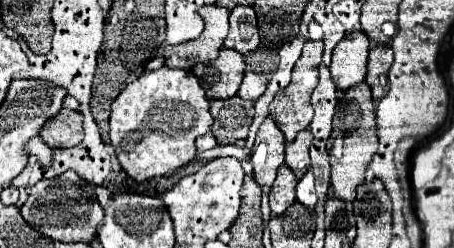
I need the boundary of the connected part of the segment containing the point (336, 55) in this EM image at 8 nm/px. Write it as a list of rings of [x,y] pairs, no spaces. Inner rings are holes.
[[[357,28],[351,34],[347,34],[333,50],[331,58],[331,78],[339,90],[347,90],[351,86],[357,86],[365,78],[365,66],[369,56],[369,40],[367,36]]]

